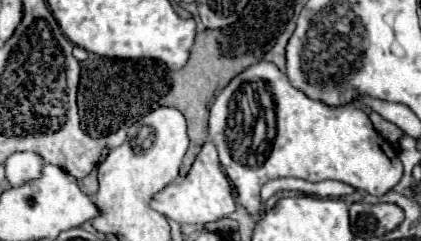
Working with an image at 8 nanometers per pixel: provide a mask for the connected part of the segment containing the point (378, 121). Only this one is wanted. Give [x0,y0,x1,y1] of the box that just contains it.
[369,112,405,142]

